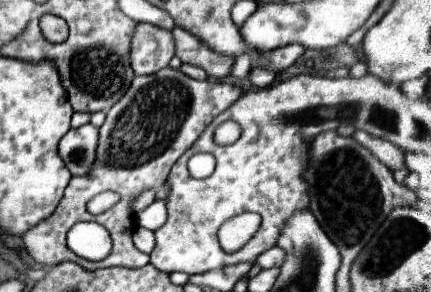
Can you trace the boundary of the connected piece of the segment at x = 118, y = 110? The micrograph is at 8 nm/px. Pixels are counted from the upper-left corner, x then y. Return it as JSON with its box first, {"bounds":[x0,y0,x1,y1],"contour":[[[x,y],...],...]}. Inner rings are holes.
{"bounds":[22,68,242,270],"contour":[[[162,68],[152,76],[136,76],[126,94],[110,108],[106,122],[100,126],[100,140],[92,170],[84,176],[72,176],[64,198],[52,218],[46,218],[22,236],[28,254],[38,264],[53,266],[62,260],[72,260],[76,264],[82,264],[84,270],[98,270],[108,266],[146,266],[148,254],[140,252],[132,242],[132,234],[136,230],[132,202],[138,198],[138,194],[160,188],[166,182],[174,162],[196,142],[204,126],[208,126],[212,118],[236,102],[240,94],[242,90],[238,86],[210,80],[192,80],[180,70],[172,68]],[[106,190],[122,194],[120,202],[98,216],[90,214],[86,208],[88,200]],[[80,220],[94,220],[108,228],[114,246],[104,260],[90,262],[76,256],[68,248],[66,234]]]}

